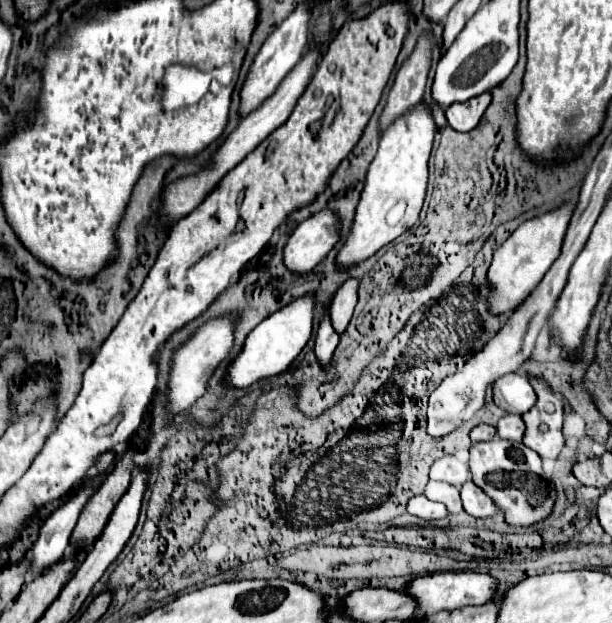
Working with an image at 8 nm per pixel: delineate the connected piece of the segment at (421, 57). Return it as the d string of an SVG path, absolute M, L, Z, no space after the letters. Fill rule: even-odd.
M421 35L415 51L401 65L395 77L395 83L389 91L387 105L383 113L379 115L379 133L383 133L393 121L409 113L417 103L421 103L425 81L427 81L427 71L429 71L429 61L431 61L431 47L433 47L431 37Z

